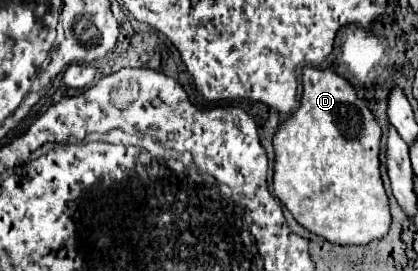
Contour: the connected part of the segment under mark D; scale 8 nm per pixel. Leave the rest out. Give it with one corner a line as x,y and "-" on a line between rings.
304,68
302,80
304,94
300,108
274,136
274,194
292,212
298,224
330,244
368,246
374,240
382,240
392,224
390,202
380,176
382,128
368,106
356,96
350,82
342,76
330,70

